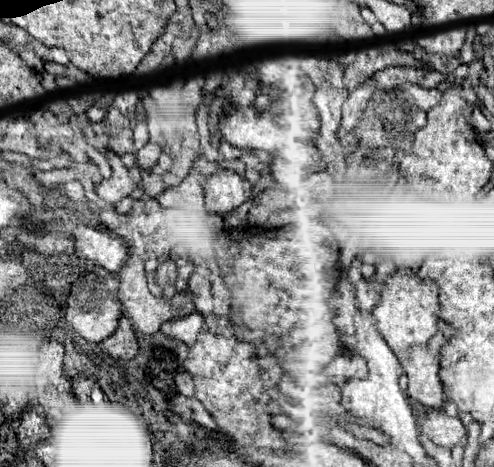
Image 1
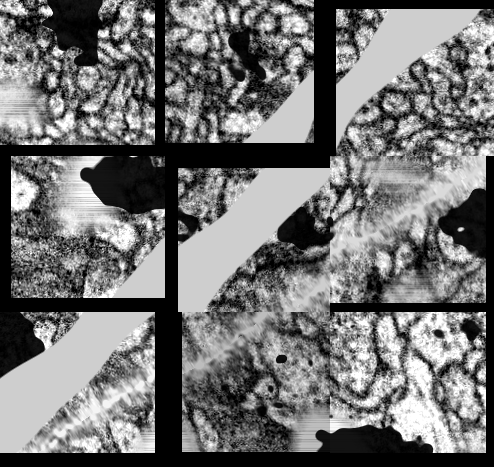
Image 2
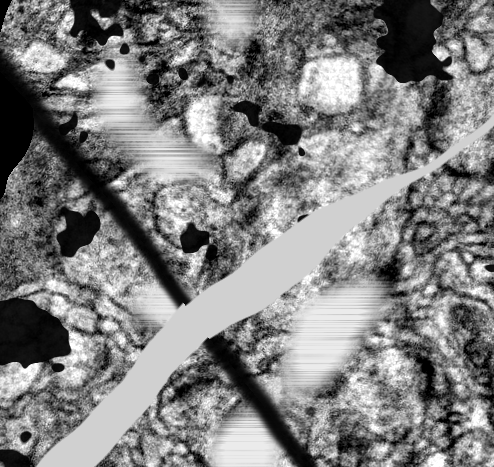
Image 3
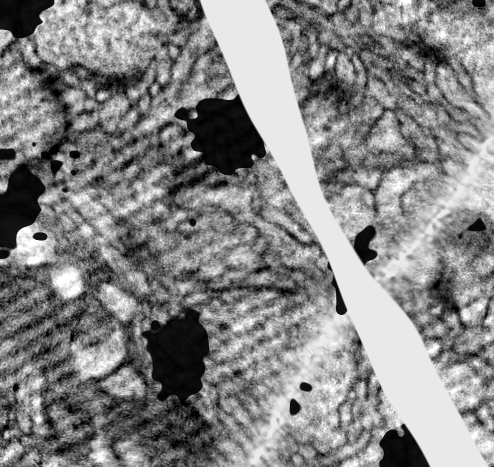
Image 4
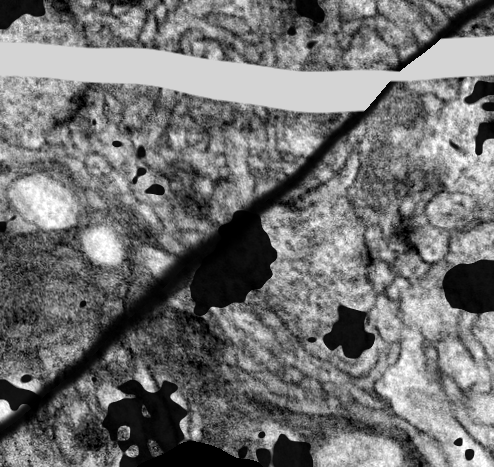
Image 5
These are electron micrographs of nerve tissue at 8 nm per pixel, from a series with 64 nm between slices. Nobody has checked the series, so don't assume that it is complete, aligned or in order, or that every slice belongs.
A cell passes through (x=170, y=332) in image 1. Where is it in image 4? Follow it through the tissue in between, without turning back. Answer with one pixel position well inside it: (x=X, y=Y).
(x=208, y=393)

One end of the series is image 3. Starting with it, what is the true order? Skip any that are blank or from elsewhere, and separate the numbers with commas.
3, 4, 5, 2, 1

